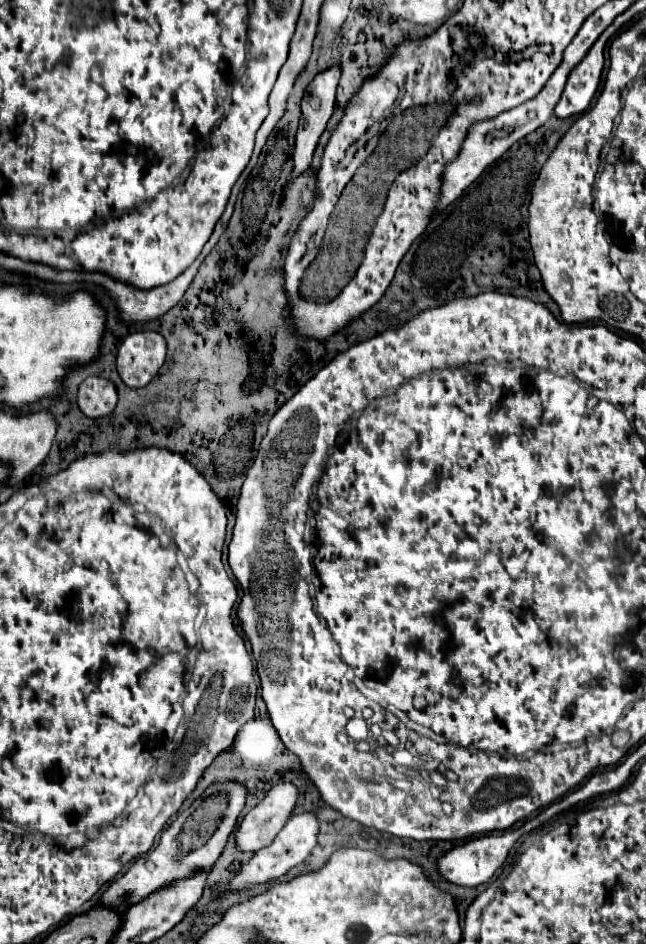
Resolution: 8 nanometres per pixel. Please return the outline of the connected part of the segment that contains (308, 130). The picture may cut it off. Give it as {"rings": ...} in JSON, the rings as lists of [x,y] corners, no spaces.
{"rings":[[[331,67],[317,75],[301,101],[301,111],[303,117],[299,121],[297,129],[297,141],[295,141],[295,151],[293,151],[293,171],[291,177],[297,177],[311,165],[311,157],[315,151],[315,145],[333,113],[335,105],[335,89],[339,83],[341,71],[337,67]]]}

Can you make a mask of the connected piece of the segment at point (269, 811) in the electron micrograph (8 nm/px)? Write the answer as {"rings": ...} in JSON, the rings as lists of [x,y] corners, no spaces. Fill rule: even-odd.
{"rings":[[[293,783],[275,785],[267,793],[267,797],[257,807],[253,807],[233,831],[237,849],[255,853],[267,847],[269,841],[273,841],[273,837],[287,823],[295,803],[297,787]]]}

